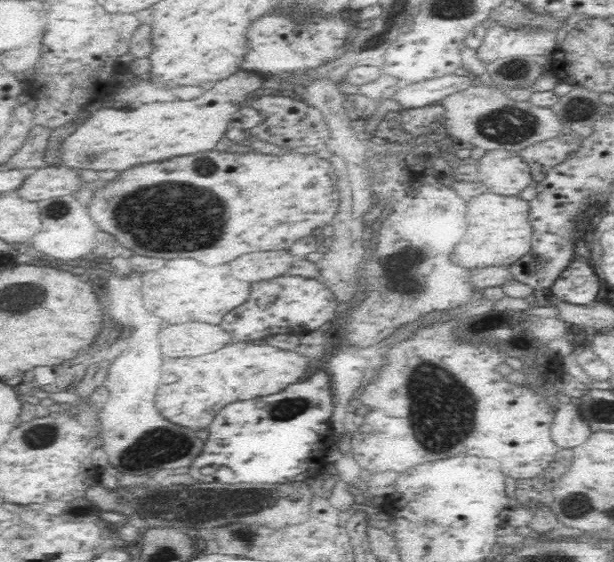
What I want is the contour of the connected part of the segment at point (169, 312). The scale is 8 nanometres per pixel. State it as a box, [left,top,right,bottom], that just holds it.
[142,260,251,324]

